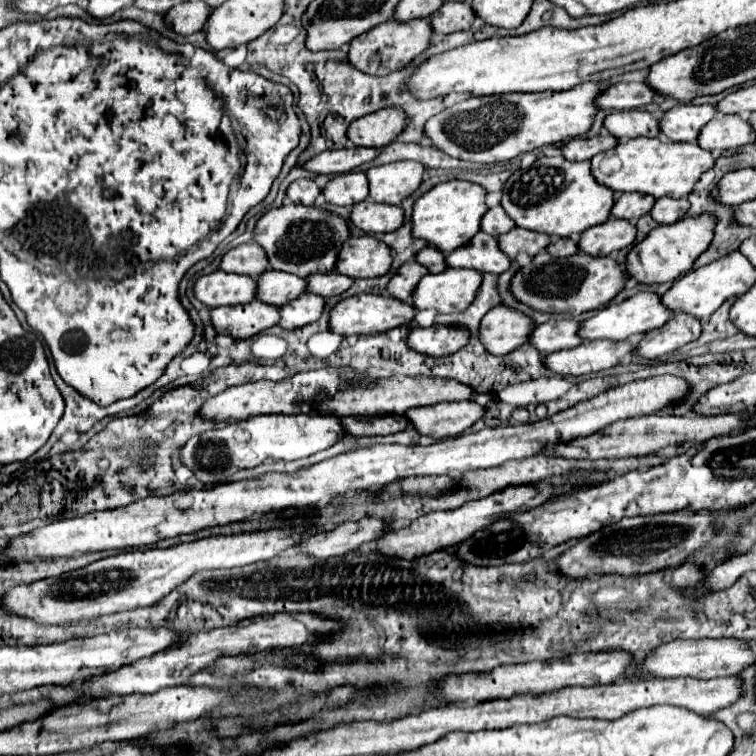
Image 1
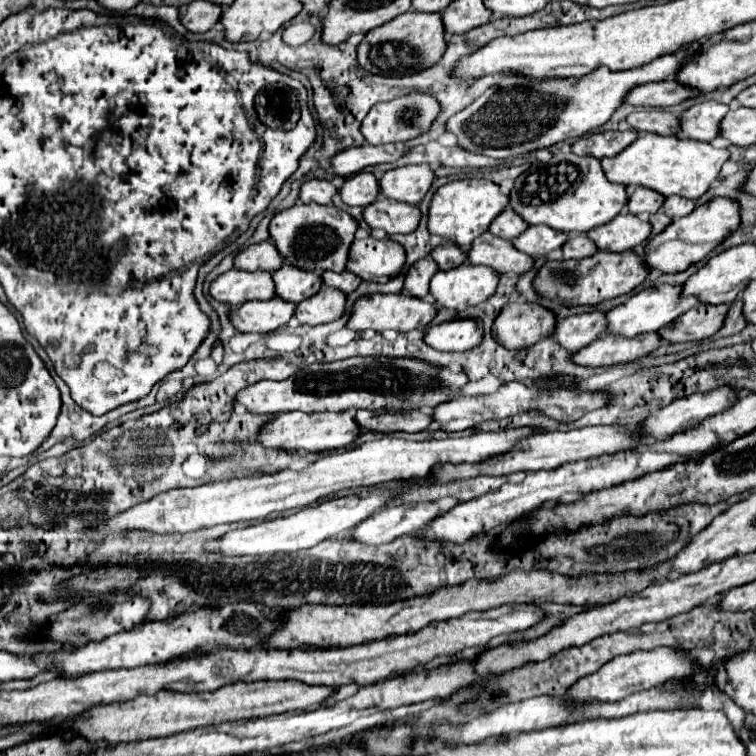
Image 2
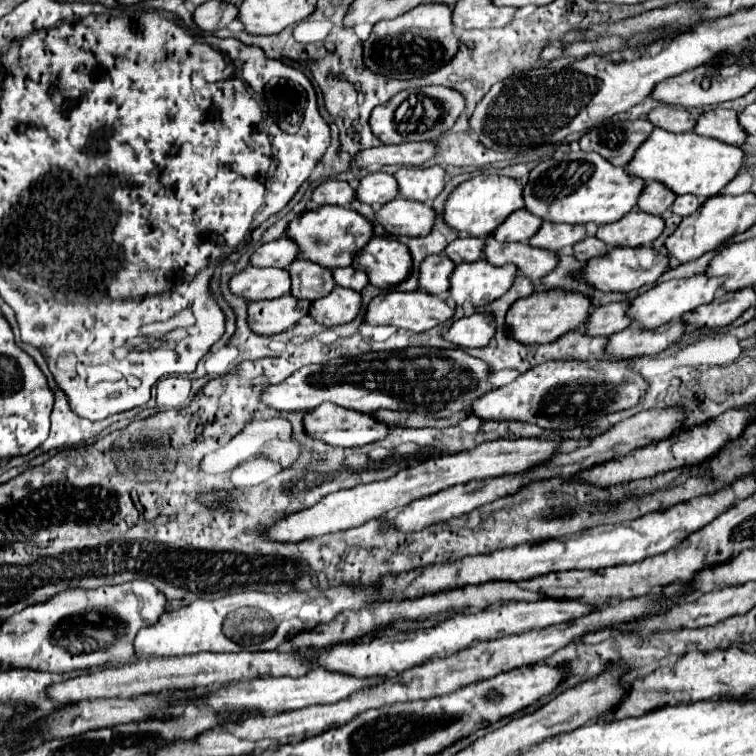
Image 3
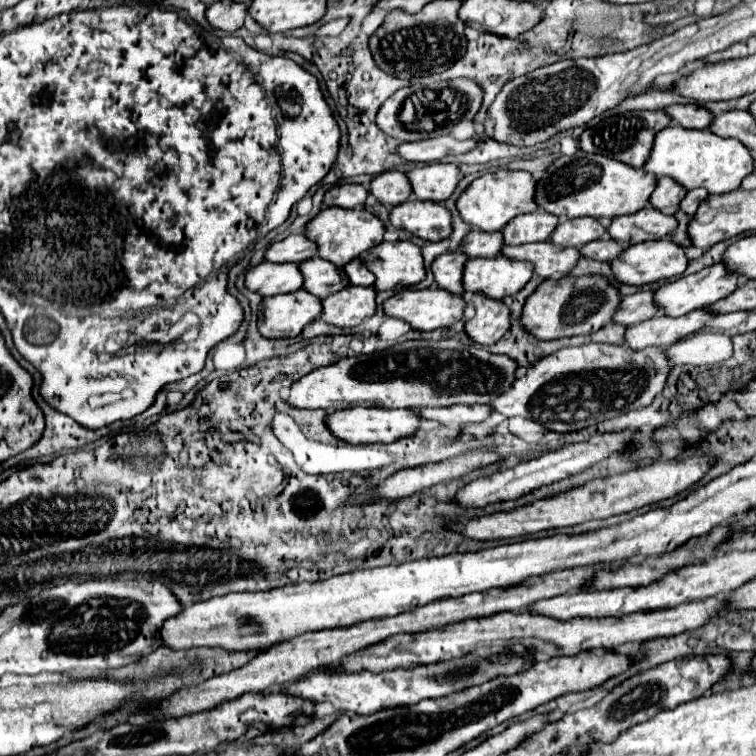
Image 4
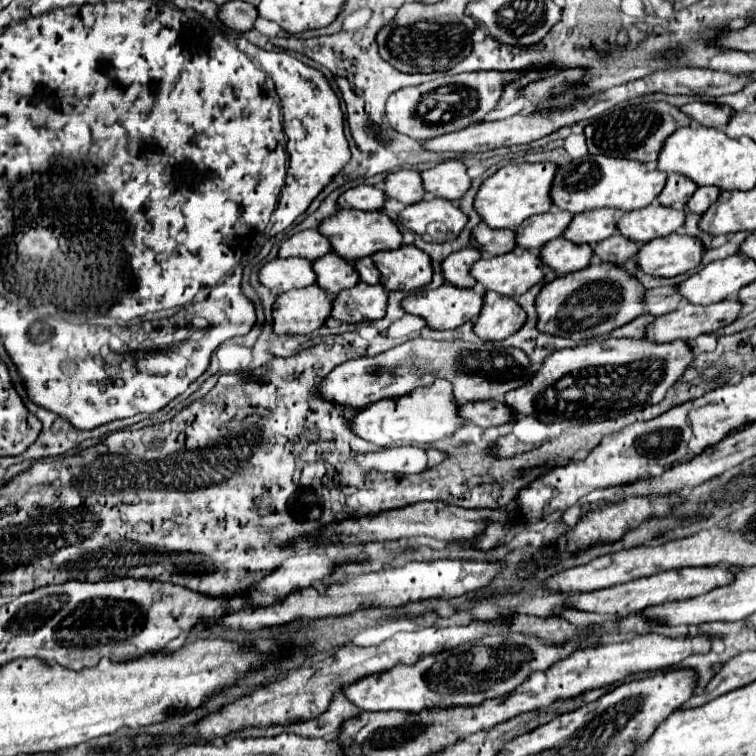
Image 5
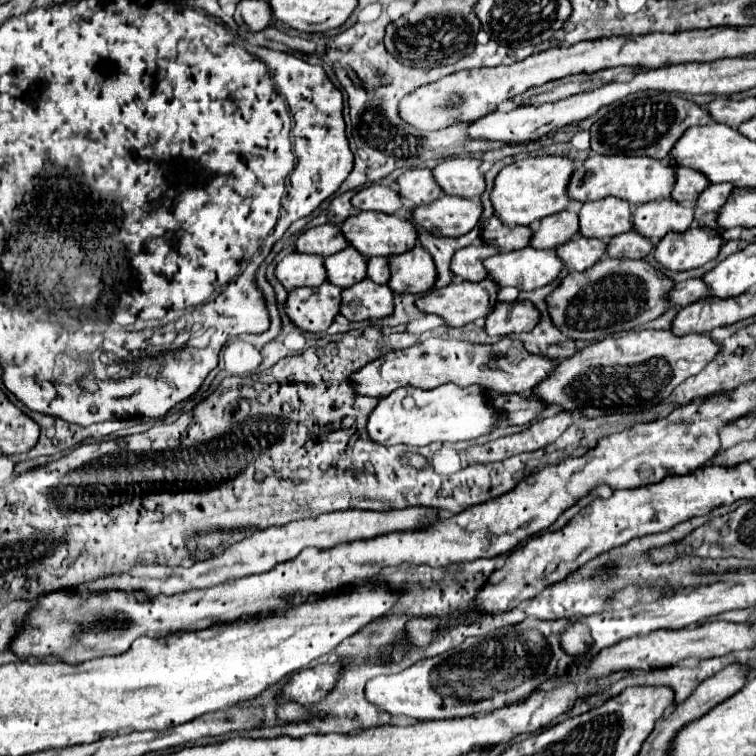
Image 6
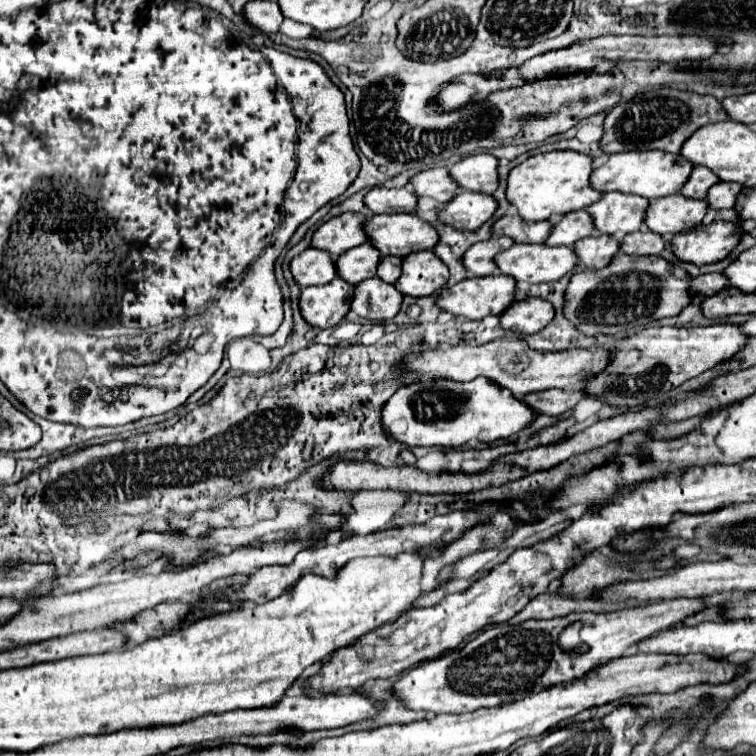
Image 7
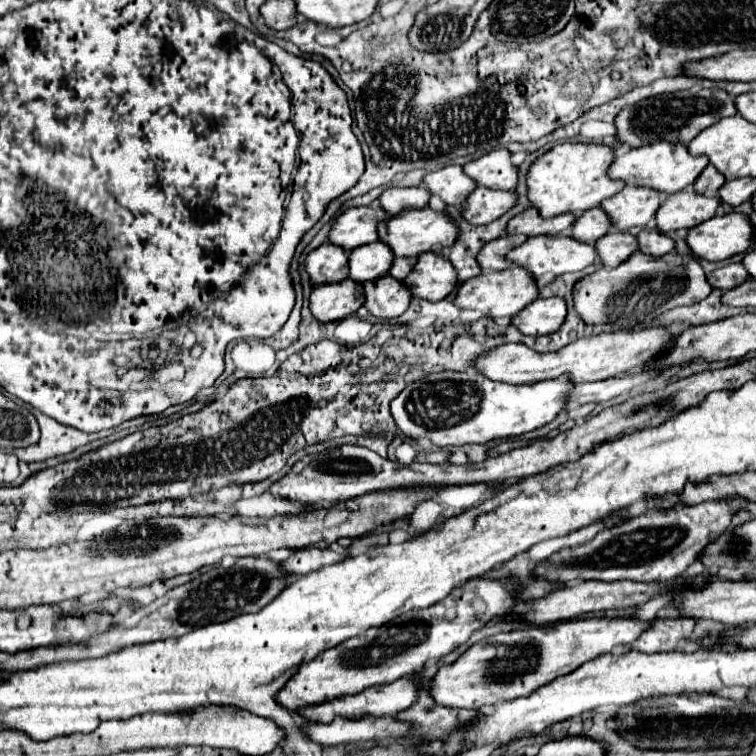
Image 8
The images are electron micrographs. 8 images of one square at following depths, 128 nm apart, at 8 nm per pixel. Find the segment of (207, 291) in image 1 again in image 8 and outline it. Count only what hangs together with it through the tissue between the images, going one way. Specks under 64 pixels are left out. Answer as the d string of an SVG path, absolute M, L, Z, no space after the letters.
M324 242L306 258L312 284L336 284L348 278L348 252L342 246Z

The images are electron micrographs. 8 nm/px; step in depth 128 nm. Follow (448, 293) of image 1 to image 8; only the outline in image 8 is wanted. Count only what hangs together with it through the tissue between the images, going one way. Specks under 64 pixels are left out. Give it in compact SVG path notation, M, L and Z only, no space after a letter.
M534 236L528 238L522 246L514 248L508 258L520 266L524 266L526 270L532 272L532 276L542 276L544 272L554 272L556 276L566 274L566 272L580 272L588 266L594 264L598 252L592 244L586 242L578 242L570 236Z

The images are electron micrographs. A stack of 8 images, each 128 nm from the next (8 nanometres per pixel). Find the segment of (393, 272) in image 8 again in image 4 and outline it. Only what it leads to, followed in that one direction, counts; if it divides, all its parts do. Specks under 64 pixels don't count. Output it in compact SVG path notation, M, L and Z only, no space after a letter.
M358 258L352 260L350 264L346 264L344 272L346 272L350 284L354 284L354 286L372 286L374 280L376 280L374 274Z

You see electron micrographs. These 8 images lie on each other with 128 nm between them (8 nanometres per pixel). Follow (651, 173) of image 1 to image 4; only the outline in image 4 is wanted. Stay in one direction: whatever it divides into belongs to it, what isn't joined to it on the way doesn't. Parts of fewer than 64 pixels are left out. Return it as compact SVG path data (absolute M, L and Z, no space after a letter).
M672 124L654 140L654 148L644 170L658 178L670 176L688 190L706 188L710 194L724 194L736 190L740 182L754 172L754 158L750 150L734 138L720 138L710 130L686 130Z

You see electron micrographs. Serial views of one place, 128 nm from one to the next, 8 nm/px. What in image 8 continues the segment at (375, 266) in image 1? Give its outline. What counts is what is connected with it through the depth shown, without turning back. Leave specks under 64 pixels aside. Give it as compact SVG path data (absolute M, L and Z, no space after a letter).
M426 252L418 256L414 270L404 282L414 296L428 302L438 302L456 290L458 276L448 258L444 258L442 254Z

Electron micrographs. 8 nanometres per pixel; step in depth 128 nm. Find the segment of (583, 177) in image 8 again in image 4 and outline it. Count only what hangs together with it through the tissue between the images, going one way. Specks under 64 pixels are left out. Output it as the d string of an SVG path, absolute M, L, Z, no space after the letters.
M498 170L476 178L458 198L456 206L462 220L472 224L474 228L480 228L484 232L496 232L496 230L502 230L512 218L538 210L534 192L536 192L536 180L532 178L530 172Z

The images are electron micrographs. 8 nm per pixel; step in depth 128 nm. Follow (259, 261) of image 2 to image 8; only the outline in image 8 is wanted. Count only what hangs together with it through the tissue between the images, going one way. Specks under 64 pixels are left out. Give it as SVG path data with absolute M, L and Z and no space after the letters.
M362 206L362 208L348 208L346 212L342 212L336 220L336 224L332 226L328 240L332 244L338 244L342 248L354 250L358 246L370 244L370 242L378 242L378 224L384 222L388 218L388 214L376 206Z

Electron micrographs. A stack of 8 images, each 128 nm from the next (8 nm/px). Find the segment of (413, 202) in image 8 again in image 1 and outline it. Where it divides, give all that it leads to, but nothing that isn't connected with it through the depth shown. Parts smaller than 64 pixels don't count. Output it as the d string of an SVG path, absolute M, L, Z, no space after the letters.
M302 178L302 180L296 180L288 186L288 198L294 202L294 204L304 204L304 206L312 206L314 200L318 198L318 194L322 194L322 188L314 182L314 180L308 180L308 178Z

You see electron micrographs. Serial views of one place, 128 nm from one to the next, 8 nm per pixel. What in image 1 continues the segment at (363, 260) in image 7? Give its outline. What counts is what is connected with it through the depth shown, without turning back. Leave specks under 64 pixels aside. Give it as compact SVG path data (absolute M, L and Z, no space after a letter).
M270 268L258 278L258 298L262 298L266 304L284 306L302 296L306 292L306 284L306 278Z

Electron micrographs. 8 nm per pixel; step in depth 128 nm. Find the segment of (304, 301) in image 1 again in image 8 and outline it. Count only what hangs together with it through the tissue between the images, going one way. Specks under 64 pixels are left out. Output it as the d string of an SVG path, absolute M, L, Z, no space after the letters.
M390 274L364 282L364 294L366 294L364 306L372 316L380 320L398 318L408 310L412 300L410 288L406 288L404 282L394 280Z

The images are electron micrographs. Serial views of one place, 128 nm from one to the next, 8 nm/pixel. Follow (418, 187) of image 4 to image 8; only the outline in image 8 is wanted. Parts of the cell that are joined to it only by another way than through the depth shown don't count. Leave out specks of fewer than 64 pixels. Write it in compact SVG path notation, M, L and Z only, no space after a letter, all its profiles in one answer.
M506 148L464 164L464 172L476 180L476 184L494 190L514 190L518 184L518 166L512 164L512 154Z

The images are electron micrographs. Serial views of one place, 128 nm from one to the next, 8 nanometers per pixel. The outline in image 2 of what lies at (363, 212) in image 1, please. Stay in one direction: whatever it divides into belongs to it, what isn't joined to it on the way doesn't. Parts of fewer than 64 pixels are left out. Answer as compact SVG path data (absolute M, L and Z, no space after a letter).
M378 198L364 208L364 220L370 228L382 228L392 234L410 234L420 224L420 208L402 204L398 200Z

